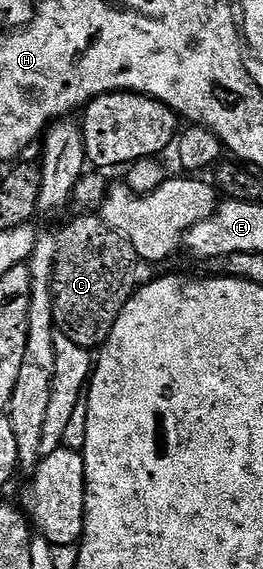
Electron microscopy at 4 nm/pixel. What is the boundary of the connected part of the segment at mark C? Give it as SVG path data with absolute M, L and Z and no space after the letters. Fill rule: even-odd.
M100 216L93 217L77 217L61 234L55 237L55 252L53 254L53 279L51 288L53 291L53 324L56 332L65 336L64 340L71 344L77 344L80 348L90 351L96 350L104 345L105 340L109 337L109 332L113 330L115 319L123 311L123 307L128 303L131 296L131 288L129 289L129 280L133 277L133 264L138 264L139 258L137 252L131 247L131 243L123 236L122 233L115 232L106 221L101 220Z

